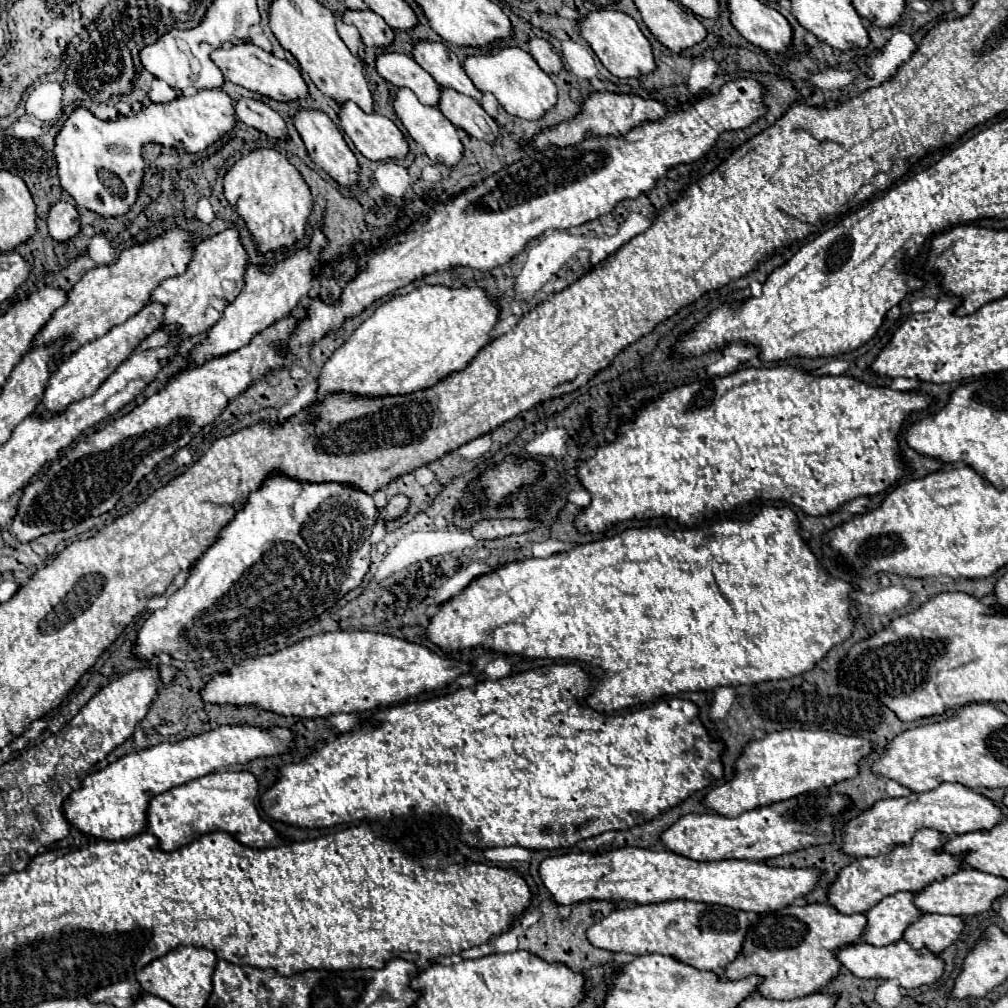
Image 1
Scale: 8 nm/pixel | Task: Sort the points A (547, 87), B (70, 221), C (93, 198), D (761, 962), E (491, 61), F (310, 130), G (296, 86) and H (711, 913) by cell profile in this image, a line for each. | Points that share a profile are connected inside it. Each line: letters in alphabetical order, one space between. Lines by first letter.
A E
B
C
D
F
G
H

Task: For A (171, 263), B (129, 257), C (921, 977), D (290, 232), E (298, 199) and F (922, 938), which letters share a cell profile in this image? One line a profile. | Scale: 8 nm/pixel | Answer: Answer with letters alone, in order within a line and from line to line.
A B
C
D E
F

